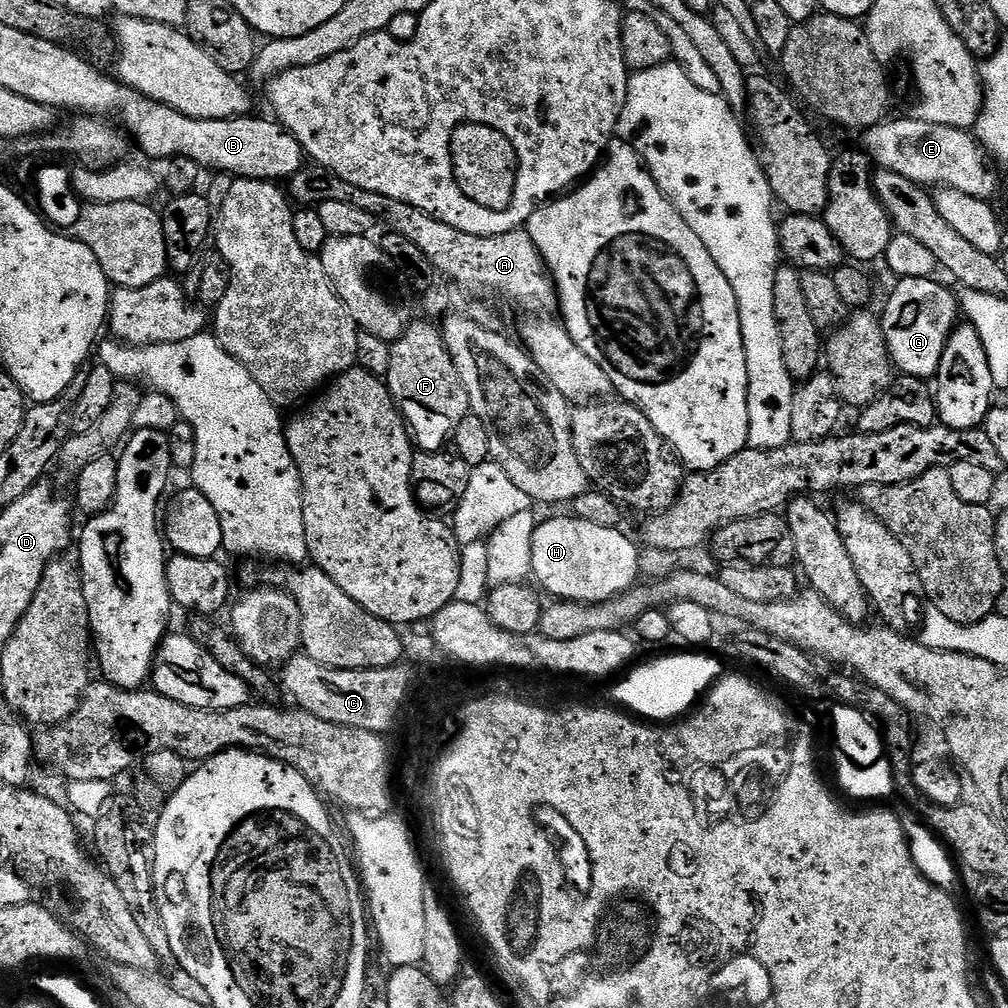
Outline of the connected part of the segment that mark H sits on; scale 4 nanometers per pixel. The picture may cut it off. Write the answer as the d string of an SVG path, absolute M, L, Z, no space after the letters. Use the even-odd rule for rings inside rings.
M574 514L567 515L568 516L556 516L553 520L541 519L534 530L534 542L532 543L532 576L534 580L537 580L535 583L539 585L545 593L548 591L549 594L552 595L552 598L556 600L573 600L579 604L601 604L603 600L621 596L627 588L631 588L633 584L637 583L639 576L636 575L640 572L640 552L632 545L630 537L623 536L623 534L620 533L621 529L619 527L607 528L606 526L594 526L594 522L579 520Z

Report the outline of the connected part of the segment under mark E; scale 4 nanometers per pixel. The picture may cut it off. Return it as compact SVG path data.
M915 118L909 120L885 119L875 124L873 128L863 129L863 151L867 152L876 168L894 170L894 174L902 174L902 178L910 178L910 182L929 189L953 188L960 190L962 194L970 194L979 200L991 201L996 192L996 172L991 168L990 157L980 147L979 140L971 131L954 126L934 126L934 122L922 122Z

